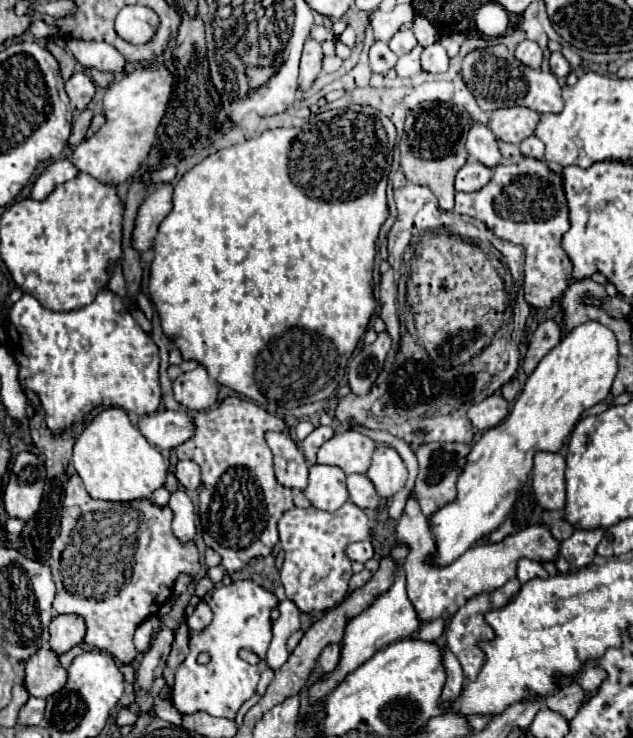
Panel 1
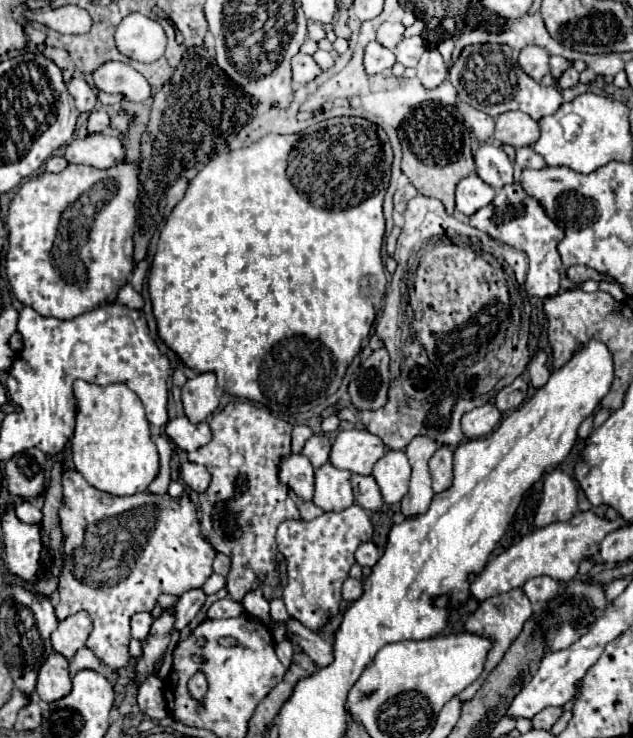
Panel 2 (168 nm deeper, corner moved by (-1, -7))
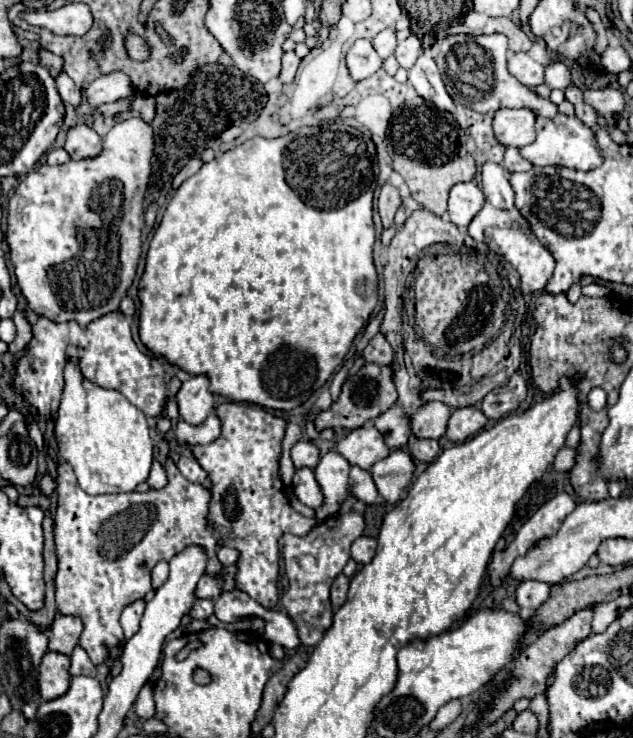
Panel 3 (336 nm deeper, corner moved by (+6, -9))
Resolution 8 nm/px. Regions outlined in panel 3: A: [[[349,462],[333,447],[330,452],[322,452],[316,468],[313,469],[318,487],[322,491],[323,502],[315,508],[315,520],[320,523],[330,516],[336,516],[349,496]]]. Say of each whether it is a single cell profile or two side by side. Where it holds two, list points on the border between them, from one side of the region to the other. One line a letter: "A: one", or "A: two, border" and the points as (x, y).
A: one

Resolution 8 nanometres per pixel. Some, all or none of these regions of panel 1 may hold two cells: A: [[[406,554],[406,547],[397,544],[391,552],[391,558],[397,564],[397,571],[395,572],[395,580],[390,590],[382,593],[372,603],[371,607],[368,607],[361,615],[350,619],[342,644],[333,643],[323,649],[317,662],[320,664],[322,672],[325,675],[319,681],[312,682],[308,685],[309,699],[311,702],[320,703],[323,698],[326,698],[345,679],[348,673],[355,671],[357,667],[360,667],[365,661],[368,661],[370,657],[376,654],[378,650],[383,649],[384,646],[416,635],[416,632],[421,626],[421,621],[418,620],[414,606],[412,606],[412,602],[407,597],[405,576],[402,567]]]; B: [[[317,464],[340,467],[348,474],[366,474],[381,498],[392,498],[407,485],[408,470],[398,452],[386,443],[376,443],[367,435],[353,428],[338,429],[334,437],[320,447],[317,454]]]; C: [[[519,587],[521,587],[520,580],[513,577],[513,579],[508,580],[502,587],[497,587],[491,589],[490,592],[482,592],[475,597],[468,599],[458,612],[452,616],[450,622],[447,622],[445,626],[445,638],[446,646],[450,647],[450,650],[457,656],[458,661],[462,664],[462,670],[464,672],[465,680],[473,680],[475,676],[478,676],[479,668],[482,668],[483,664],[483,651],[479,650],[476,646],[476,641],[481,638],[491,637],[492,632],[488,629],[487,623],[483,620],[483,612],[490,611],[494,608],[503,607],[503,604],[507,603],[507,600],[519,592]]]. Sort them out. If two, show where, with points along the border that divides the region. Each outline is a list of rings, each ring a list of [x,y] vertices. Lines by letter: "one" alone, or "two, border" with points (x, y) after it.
A: two, border (341, 644), (337, 665), (332, 673), (325, 674)
B: two, border (376, 443), (371, 458), (366, 473)
C: one

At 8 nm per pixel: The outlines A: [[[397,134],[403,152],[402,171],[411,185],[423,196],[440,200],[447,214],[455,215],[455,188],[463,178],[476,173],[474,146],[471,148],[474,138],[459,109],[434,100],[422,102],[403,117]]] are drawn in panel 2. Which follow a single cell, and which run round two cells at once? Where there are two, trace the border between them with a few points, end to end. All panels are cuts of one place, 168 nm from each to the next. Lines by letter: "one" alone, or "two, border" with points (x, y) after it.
A: one

